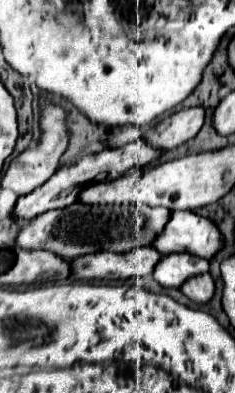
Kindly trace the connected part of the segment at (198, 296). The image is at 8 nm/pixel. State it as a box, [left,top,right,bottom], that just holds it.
[181,274,215,304]

